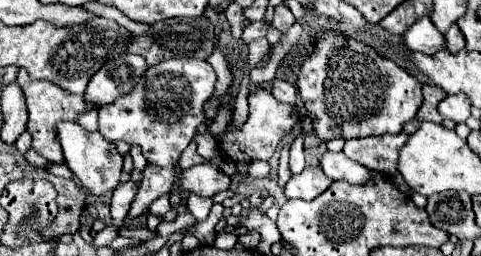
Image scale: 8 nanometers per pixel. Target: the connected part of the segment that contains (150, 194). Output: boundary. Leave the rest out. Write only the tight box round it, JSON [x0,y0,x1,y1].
[129,165,177,219]

